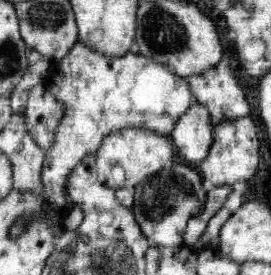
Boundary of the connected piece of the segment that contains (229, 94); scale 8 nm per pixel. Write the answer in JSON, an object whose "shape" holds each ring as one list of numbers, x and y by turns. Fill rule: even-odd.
{"shape":[[222,59,209,70,188,77,194,102,207,107,213,124,250,113,244,89,228,63,228,59]]}

